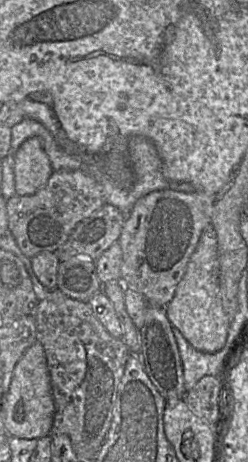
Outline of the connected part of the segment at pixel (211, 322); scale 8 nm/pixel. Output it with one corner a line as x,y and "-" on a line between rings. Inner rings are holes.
212,227
202,233
172,300
165,306
165,313
171,324
196,350
215,353
225,346
230,318
223,309
219,293
218,244

